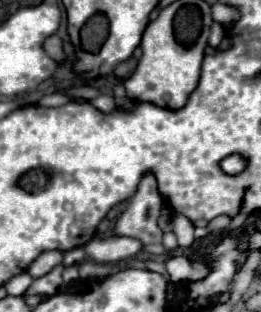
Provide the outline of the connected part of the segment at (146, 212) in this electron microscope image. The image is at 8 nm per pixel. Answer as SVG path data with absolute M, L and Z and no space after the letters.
M146 172L138 184L136 194L128 200L128 208L116 222L116 234L134 236L142 240L142 244L160 244L162 230L156 220L160 216L162 196L158 192L158 184L152 172Z

